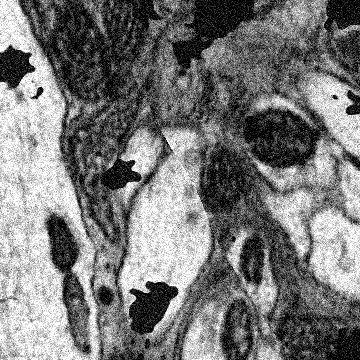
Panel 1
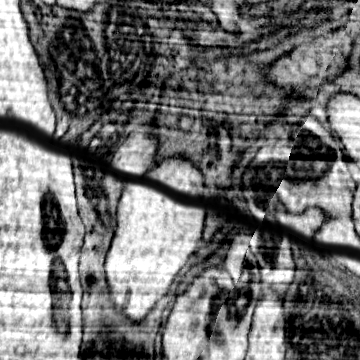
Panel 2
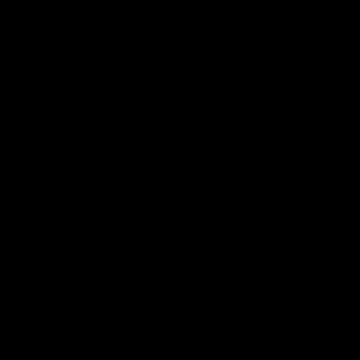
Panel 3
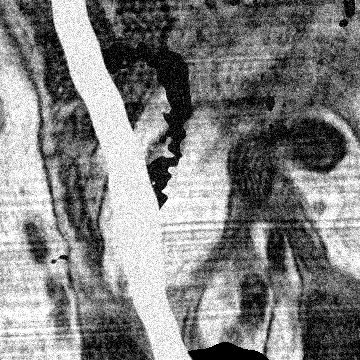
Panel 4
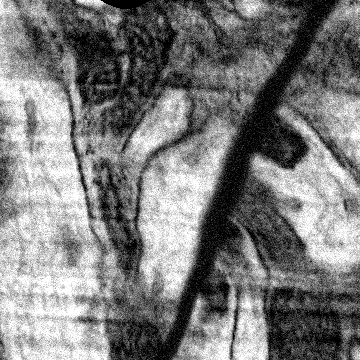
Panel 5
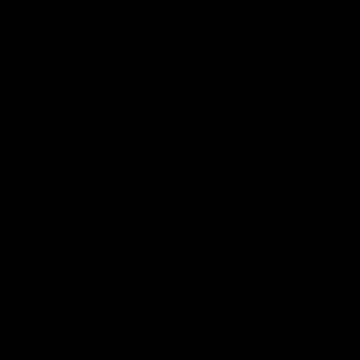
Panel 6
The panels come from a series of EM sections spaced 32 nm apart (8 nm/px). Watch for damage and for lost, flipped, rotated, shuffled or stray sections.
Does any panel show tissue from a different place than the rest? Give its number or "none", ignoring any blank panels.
none

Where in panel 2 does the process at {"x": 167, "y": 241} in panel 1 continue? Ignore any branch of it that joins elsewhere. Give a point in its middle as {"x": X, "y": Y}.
{"x": 161, "y": 217}

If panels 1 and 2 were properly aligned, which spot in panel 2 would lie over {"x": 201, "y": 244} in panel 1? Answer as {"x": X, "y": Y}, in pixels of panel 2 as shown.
{"x": 191, "y": 231}

